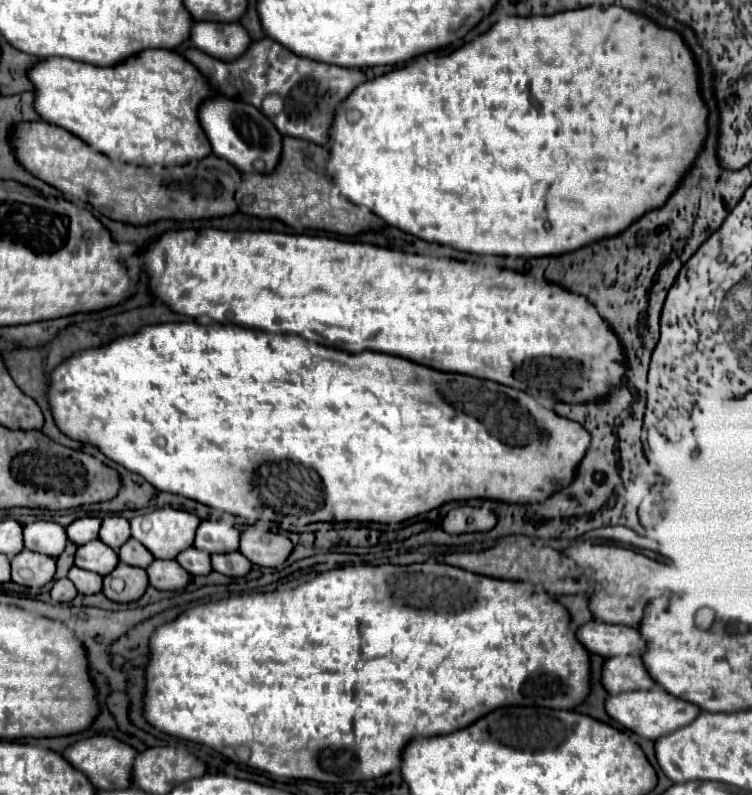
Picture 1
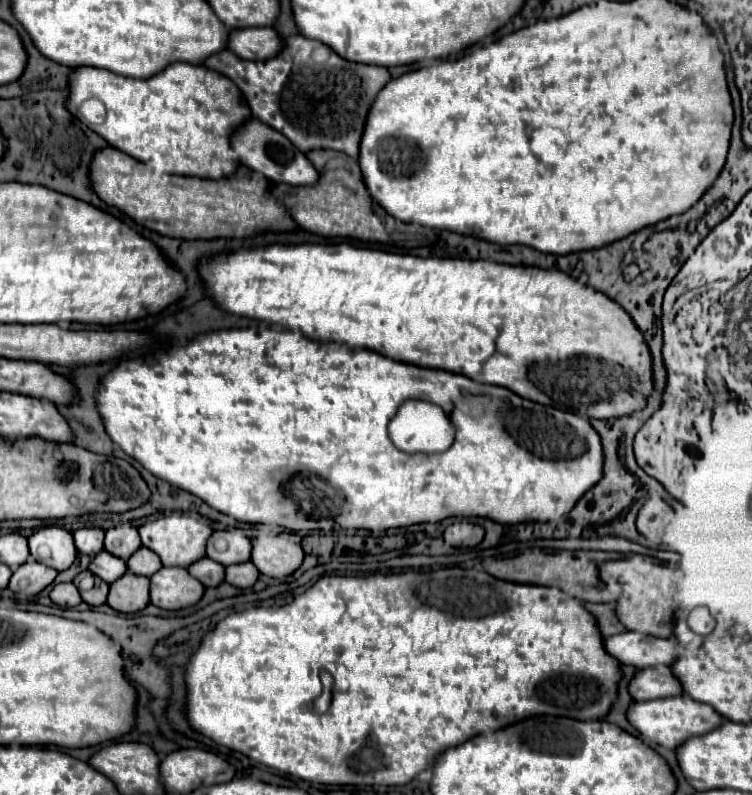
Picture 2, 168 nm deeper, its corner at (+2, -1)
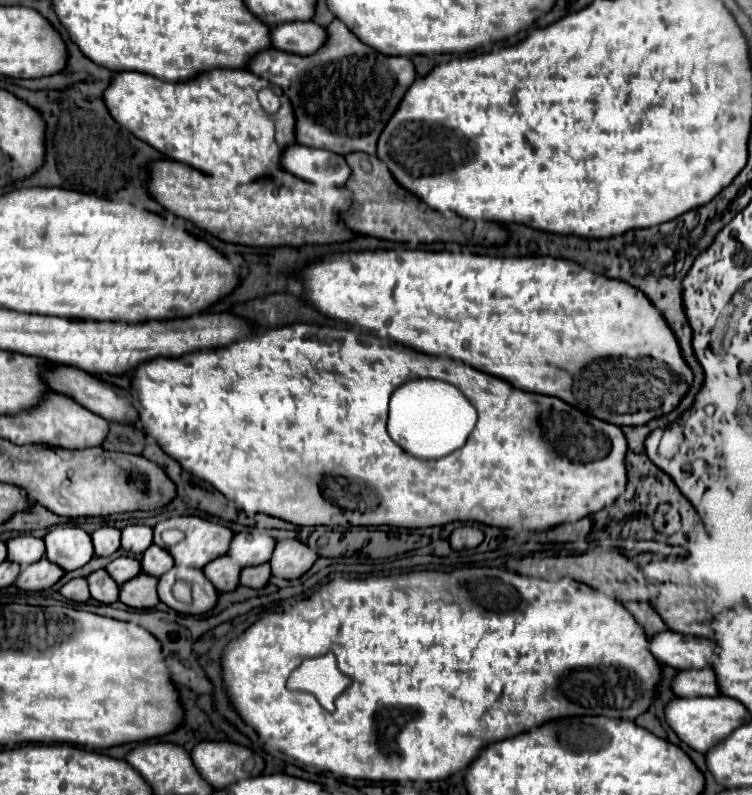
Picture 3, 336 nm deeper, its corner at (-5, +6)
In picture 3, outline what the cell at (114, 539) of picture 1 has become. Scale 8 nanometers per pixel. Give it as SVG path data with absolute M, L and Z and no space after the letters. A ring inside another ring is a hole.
M132 524L122 530L122 548L126 552L142 554L150 544L152 544L152 528Z

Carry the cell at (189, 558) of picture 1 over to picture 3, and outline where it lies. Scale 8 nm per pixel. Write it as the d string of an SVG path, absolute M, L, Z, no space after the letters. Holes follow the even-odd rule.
M220 556L212 560L210 564L204 566L206 578L214 584L218 592L230 592L238 586L238 576L240 576L240 566L234 564L228 556Z

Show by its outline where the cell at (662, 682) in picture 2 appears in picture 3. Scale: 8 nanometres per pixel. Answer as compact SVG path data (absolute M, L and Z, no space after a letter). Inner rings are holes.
M710 668L680 670L672 678L670 688L676 696L718 696L716 678Z

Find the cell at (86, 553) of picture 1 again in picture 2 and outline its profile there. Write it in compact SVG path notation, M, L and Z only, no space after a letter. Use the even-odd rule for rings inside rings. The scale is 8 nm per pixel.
M101 551L99 555L93 557L93 561L89 565L89 571L111 585L113 581L117 581L119 577L125 575L127 563L123 559L115 559L115 555L111 555L107 551Z

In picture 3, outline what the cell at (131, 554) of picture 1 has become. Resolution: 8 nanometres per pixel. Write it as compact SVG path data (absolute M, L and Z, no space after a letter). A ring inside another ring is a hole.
M152 544L142 554L140 564L142 564L142 572L158 578L158 576L162 576L164 572L168 572L174 566L174 560L172 560L172 556L164 548L158 548L156 544Z

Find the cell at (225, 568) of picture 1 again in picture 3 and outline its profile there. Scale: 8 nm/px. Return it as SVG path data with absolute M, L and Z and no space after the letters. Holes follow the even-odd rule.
M258 564L258 566L248 566L242 570L240 584L248 588L262 588L270 578L270 564Z

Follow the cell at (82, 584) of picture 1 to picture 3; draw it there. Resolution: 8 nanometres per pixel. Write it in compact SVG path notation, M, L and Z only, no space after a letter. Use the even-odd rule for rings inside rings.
M96 570L86 580L90 586L90 594L96 602L112 604L118 600L118 584L108 576L106 570Z

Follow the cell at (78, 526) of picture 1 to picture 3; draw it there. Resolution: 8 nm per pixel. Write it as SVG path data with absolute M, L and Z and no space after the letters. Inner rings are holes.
M102 526L92 532L92 542L98 556L110 556L120 548L120 530L112 526Z

